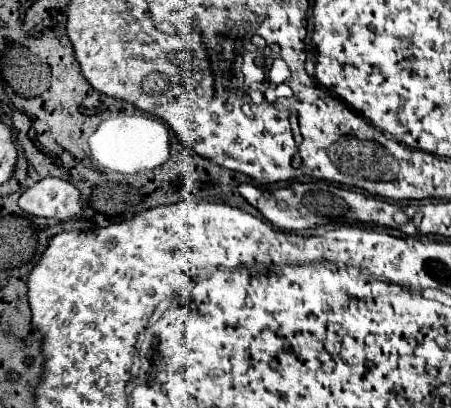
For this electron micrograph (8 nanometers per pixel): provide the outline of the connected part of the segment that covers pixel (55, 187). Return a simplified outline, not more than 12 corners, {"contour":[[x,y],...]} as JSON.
{"contour":[[45,178],[19,196],[33,216],[81,216],[79,190]]}

